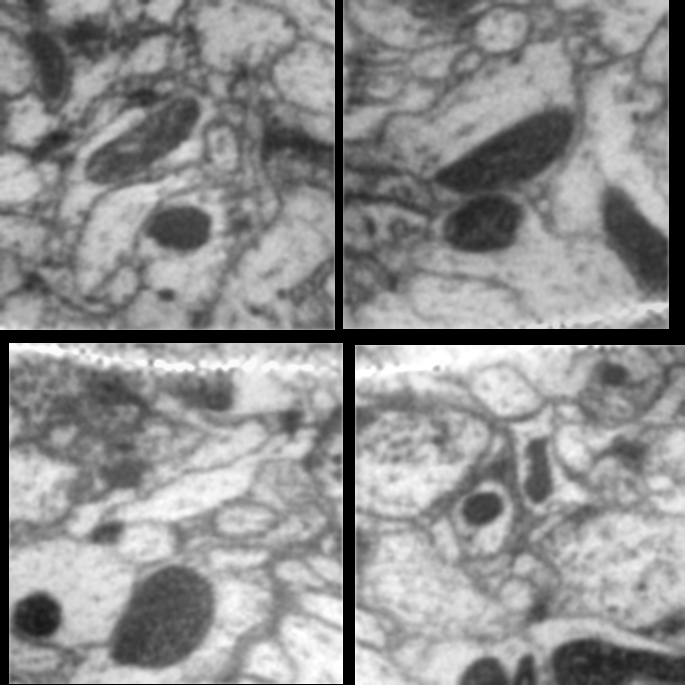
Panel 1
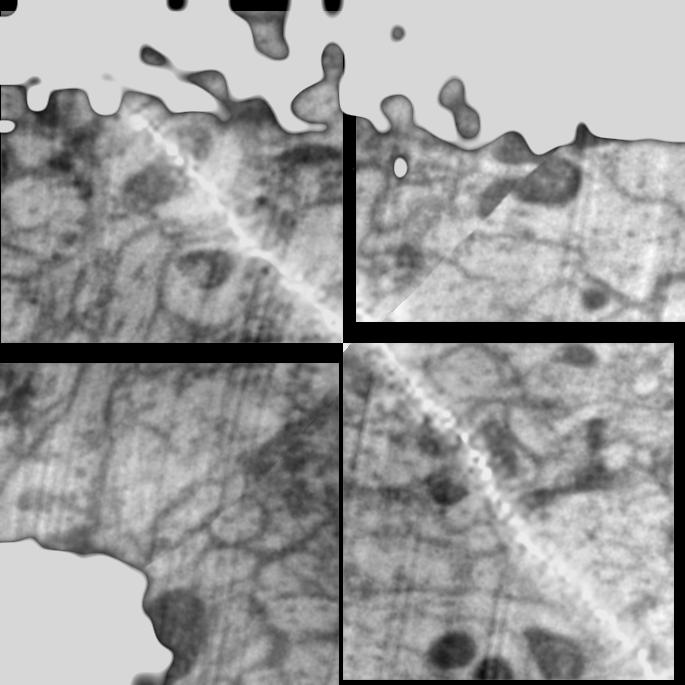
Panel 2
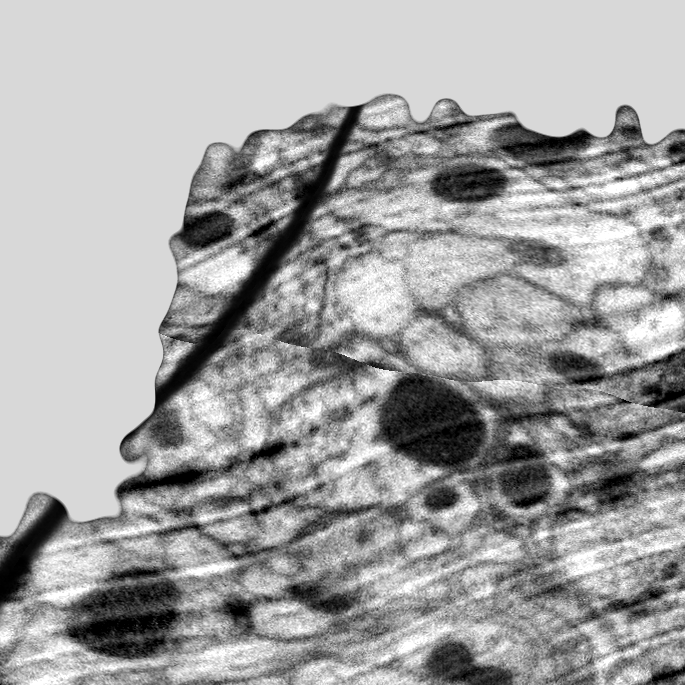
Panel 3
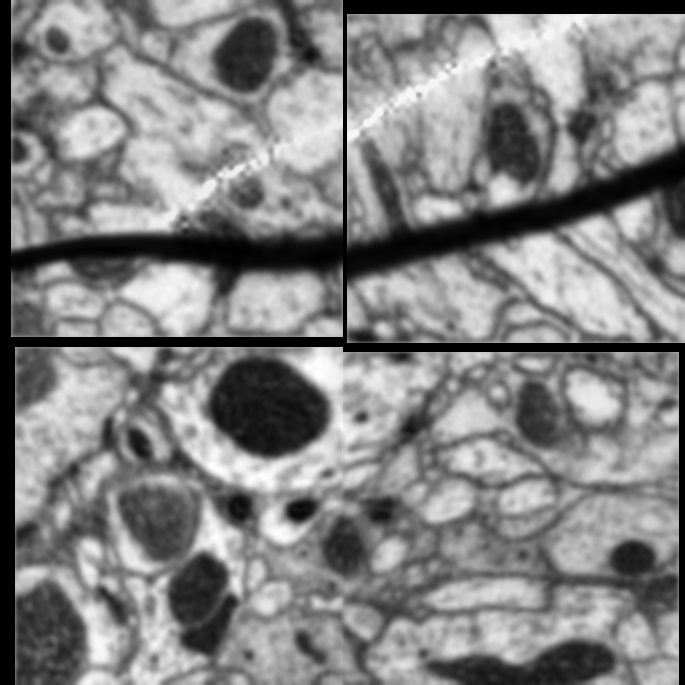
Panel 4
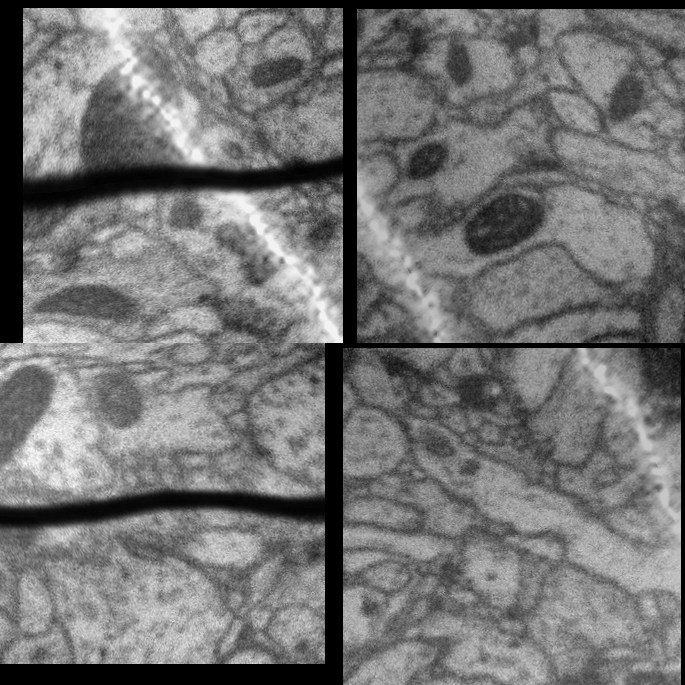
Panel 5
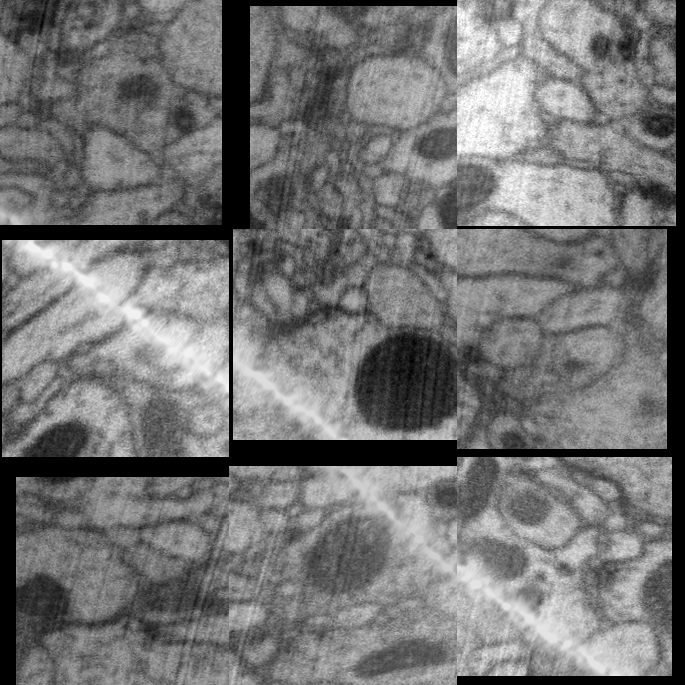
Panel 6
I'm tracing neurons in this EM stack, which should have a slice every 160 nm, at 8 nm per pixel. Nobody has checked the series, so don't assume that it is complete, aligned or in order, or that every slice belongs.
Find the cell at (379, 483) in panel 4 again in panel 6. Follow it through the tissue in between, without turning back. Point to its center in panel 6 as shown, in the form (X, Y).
(280, 496)

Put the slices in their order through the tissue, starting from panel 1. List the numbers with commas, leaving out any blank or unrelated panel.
1, 2, 3, 5, 6, 4

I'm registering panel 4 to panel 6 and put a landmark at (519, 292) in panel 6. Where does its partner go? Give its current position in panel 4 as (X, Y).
(133, 286)

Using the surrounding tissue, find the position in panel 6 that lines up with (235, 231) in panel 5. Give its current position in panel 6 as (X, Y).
(509, 563)

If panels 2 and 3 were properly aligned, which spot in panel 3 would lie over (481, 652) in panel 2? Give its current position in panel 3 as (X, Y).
(481, 662)

